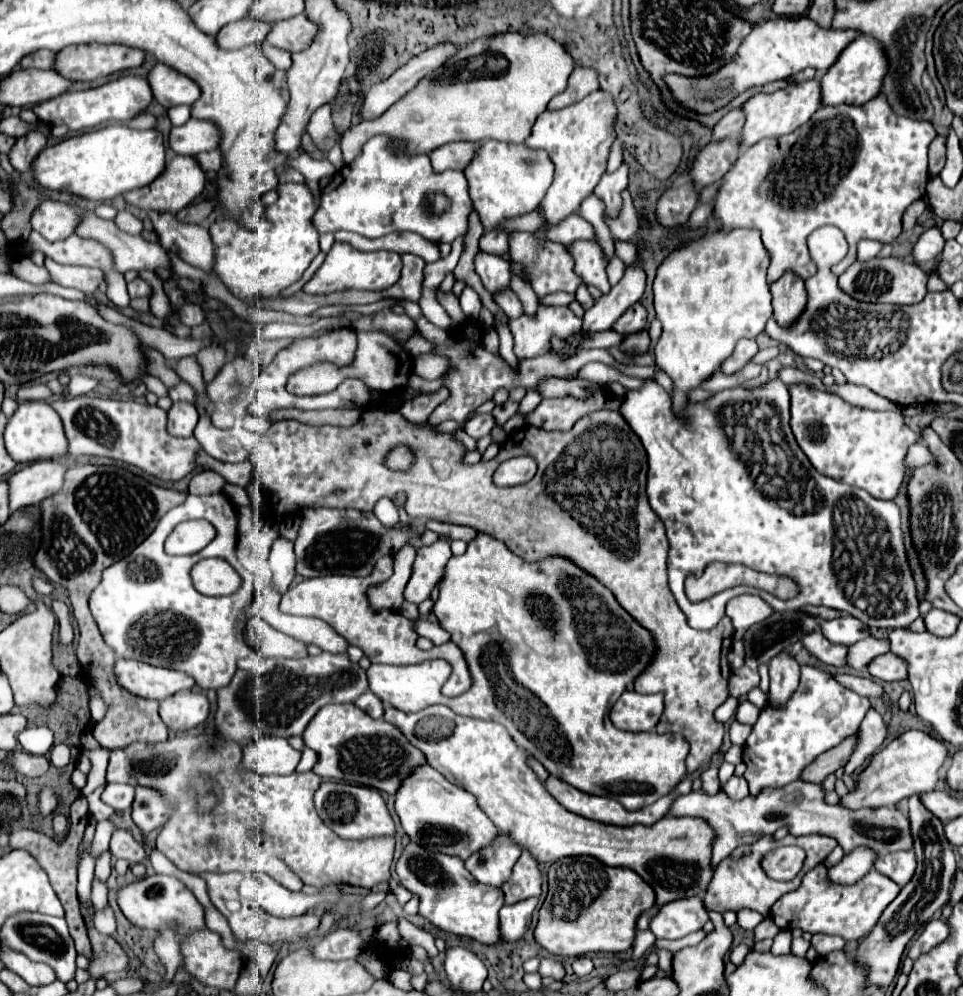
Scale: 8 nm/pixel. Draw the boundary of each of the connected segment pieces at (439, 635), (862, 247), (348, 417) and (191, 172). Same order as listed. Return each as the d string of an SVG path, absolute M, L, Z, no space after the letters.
M414 618L412 624L414 624L416 634L430 638L434 644L444 644L444 642L450 640L450 634L444 632L438 622L424 622L422 618Z
M862 240L858 244L858 260L868 260L874 258L880 250L882 250L882 242L874 242L874 240Z
M284 410L284 418L296 418L296 420L308 420L314 424L338 424L338 426L354 426L360 420L358 410L320 410L320 412L302 412L302 410Z
M174 156L166 170L148 186L130 190L124 194L124 200L128 204L140 206L142 210L160 210L160 212L180 212L182 208L186 208L194 198L198 198L204 190L206 184L206 176L204 170L200 168L200 164L196 162L196 158L190 156Z

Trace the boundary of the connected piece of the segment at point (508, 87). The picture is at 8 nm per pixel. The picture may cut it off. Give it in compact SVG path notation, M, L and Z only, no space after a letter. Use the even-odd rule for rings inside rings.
M506 32L506 34L474 40L470 46L460 48L460 52L448 60L448 64L442 68L442 72L438 70L438 72L432 72L430 76L422 78L414 90L410 90L400 102L390 106L380 118L362 120L358 126L348 128L342 136L342 160L344 160L344 164L354 162L358 158L358 154L362 152L362 146L366 144L366 140L370 140L376 134L404 138L406 142L410 142L406 150L414 152L414 154L430 154L432 150L436 150L444 144L456 142L456 140L472 140L472 142L500 140L500 142L522 144L530 136L530 130L532 130L538 114L542 114L546 110L548 102L566 88L568 76L574 70L574 66L576 64L570 58L570 54L566 54L566 48L560 42L556 42L554 38L540 34L540 32L530 34L530 36ZM476 58L480 58L480 60L496 58L496 70L486 72L486 68L476 68L476 70L470 70L470 74L464 72L464 62L476 60Z

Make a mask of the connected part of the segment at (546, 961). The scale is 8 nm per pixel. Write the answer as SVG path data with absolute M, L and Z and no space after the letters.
M540 958L540 976L550 976L554 980L564 980L566 976L566 968L562 964L562 960L556 958Z

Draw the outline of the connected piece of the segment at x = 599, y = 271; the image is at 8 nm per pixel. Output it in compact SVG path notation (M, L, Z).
M572 242L566 246L574 258L574 272L584 284L594 284L602 294L610 292L606 276L606 262L602 260L602 248L596 242Z

